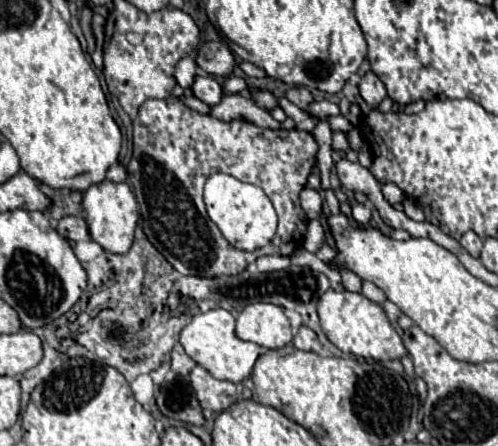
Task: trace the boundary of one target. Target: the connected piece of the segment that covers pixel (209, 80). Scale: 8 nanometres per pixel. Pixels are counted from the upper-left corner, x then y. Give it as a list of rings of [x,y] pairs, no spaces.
[[[194,77],[194,85],[192,85],[192,93],[200,99],[200,101],[204,101],[204,103],[208,103],[210,107],[212,105],[216,105],[220,99],[222,99],[222,87],[218,85],[218,81],[214,79],[214,77]]]

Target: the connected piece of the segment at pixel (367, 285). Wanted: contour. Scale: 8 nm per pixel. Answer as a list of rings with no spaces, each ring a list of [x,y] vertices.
[[[362,281],[362,293],[370,299],[370,301],[374,301],[374,303],[382,303],[382,301],[386,301],[386,295],[382,293],[382,289],[378,289],[374,283],[370,283],[370,281]]]

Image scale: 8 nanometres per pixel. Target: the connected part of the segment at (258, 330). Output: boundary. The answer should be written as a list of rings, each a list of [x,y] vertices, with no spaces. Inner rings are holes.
[[[254,303],[242,309],[236,319],[236,335],[266,349],[282,349],[292,341],[284,309],[270,303]]]

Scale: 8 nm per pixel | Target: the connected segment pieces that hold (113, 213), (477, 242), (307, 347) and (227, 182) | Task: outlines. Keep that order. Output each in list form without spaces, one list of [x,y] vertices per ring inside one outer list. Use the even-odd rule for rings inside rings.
[[[102,181],[98,185],[90,185],[84,193],[82,207],[86,211],[88,231],[94,243],[98,243],[108,253],[128,253],[134,241],[134,229],[138,223],[138,207],[136,199],[126,183]]]
[[[466,231],[460,239],[460,245],[472,255],[472,257],[478,257],[480,255],[480,249],[482,249],[482,239],[474,233],[474,231]]]
[[[300,327],[300,331],[294,337],[294,345],[302,351],[314,351],[314,353],[322,353],[322,345],[316,337],[316,333],[310,327]]]
[[[214,173],[208,177],[204,185],[204,203],[208,211],[212,209],[208,215],[218,225],[226,241],[230,241],[230,245],[234,245],[240,251],[254,251],[266,247],[276,235],[276,225],[278,225],[276,211],[268,201],[266,193],[256,185],[242,183],[226,173]]]

